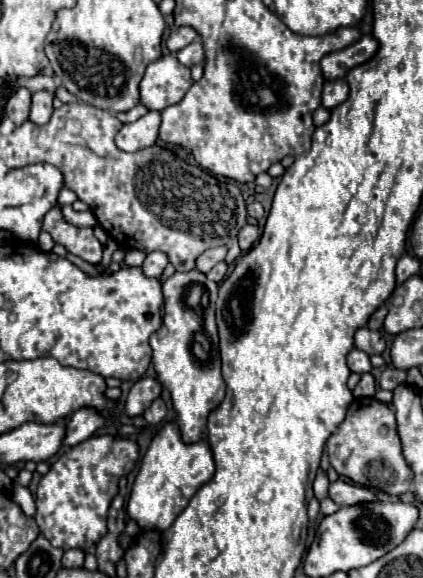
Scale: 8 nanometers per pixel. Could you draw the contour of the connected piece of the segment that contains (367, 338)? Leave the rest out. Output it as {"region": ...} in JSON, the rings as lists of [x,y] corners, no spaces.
{"region":[[[362,328],[362,330],[356,332],[354,344],[356,344],[358,350],[366,352],[368,356],[382,354],[386,350],[386,342],[384,342],[382,334],[380,332],[374,332],[374,330],[368,330],[368,328]]]}

